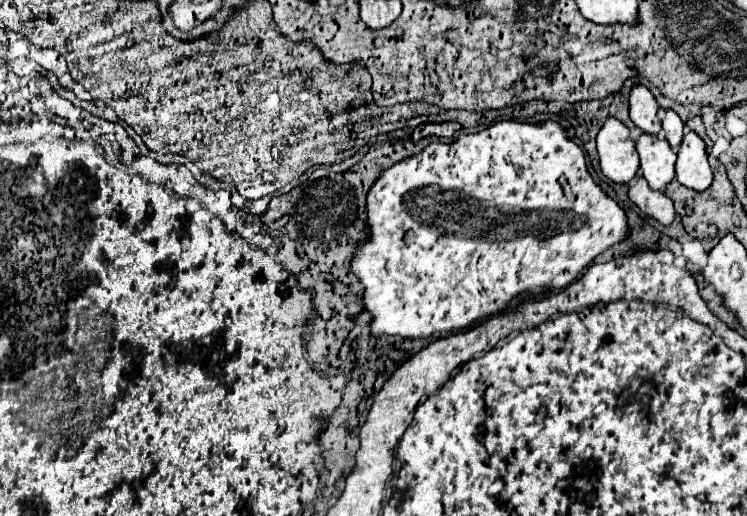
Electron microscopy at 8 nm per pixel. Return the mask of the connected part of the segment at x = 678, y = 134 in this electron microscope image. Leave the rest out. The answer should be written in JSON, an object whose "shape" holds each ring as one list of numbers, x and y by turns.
{"shape":[[668,109,668,111,664,113,664,119,662,119,662,131,660,131,660,135,672,145,674,151,678,151,678,145,680,145,680,141,682,141,684,131,686,131,686,129,684,129,684,123,682,123,682,119,678,117,678,113,672,111,672,109]]}

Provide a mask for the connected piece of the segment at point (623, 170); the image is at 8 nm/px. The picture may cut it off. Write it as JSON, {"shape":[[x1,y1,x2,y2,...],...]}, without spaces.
{"shape":[[608,117,598,131,596,147,600,155,602,173,614,183,628,183,634,179,640,163,634,141,630,139,628,127,616,119]]}

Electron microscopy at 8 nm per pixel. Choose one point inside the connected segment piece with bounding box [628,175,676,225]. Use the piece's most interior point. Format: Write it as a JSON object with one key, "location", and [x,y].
{"location":[658,205]}

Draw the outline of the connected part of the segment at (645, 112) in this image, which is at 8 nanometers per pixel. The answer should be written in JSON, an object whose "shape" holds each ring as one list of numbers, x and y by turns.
{"shape":[[634,85,630,91,630,119,644,133,656,135,660,131,658,103,644,85]]}

